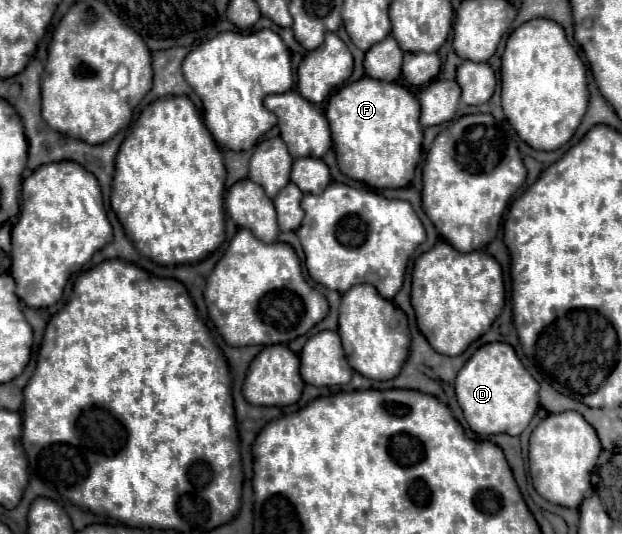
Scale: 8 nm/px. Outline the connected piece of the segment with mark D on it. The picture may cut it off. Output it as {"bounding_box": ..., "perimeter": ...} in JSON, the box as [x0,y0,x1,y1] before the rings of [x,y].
{"bounding_box":[456,344,538,436],"perimeter":[[[484,344],[456,376],[458,404],[476,434],[520,436],[538,410],[538,382],[524,368],[510,344]]]}

